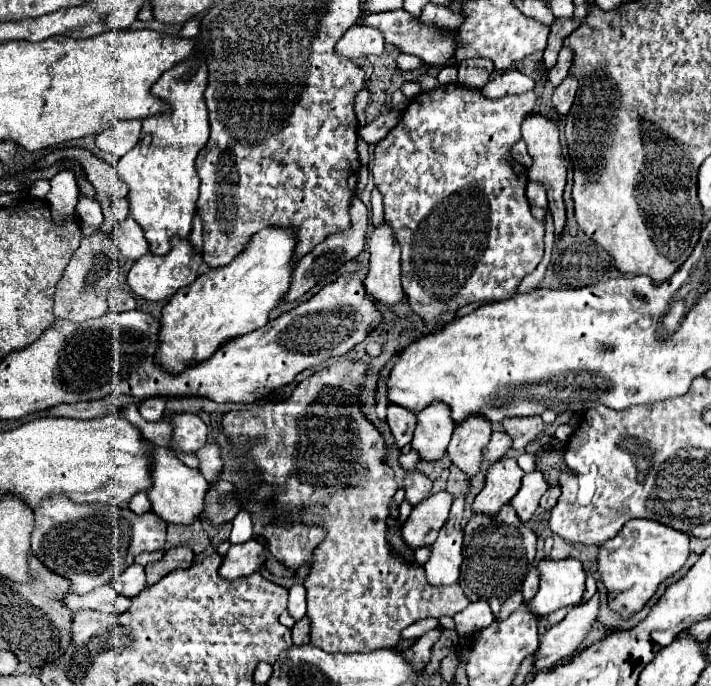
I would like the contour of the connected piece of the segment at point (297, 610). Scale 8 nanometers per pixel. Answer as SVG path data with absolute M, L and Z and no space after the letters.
M294 584L288 594L288 612L294 620L300 620L306 614L306 590L302 584Z

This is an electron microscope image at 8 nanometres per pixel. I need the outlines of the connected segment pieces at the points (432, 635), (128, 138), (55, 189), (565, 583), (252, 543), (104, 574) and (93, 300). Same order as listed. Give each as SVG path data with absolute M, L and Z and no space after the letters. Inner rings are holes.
M440 628L426 632L424 636L420 636L420 638L416 640L416 644L406 652L406 656L408 656L412 662L416 662L418 666L426 664L426 662L430 660L430 648L438 642L440 634L442 634L442 632L440 632Z
M116 120L108 124L100 134L96 134L96 146L118 158L134 148L140 138L140 120Z
M58 172L50 180L50 192L46 194L46 200L50 204L50 212L52 212L54 222L74 216L74 208L78 204L78 186L76 186L74 174Z
M576 558L540 560L536 566L540 574L540 590L526 604L534 616L548 616L554 610L570 608L582 602L586 592L586 572Z
M248 540L244 544L234 544L222 556L222 564L218 568L218 574L222 578L240 578L248 576L252 572L258 572L266 560L264 548L258 540Z
M56 494L40 502L38 508L34 508L36 522L32 530L32 554L42 560L44 566L48 566L52 572L64 576L70 582L70 594L86 594L102 584L112 582L116 576L120 576L130 564L134 564L134 558L144 550L162 550L166 542L166 522L156 512L144 512L136 514L128 508L116 508L112 504L74 504L64 494Z
M102 232L84 236L80 248L72 254L60 282L56 284L54 314L74 322L104 316L108 312L106 296L118 284L122 264L126 264L126 260L120 256L120 252L116 252L116 242L110 236L104 236Z

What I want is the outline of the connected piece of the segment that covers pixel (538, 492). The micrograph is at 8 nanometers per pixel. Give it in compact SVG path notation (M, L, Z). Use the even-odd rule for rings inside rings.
M534 470L534 472L528 472L524 478L522 478L522 486L518 490L518 494L510 500L516 514L520 516L522 522L528 522L536 510L538 510L538 502L542 498L542 494L548 490L548 484L544 480L544 474L540 470Z

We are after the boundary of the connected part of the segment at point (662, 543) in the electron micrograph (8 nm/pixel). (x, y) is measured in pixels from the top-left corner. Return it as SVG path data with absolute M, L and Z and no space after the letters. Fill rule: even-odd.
M630 520L624 528L600 546L598 570L608 590L608 604L628 618L638 612L658 590L660 582L678 572L688 558L688 534L672 530L654 520Z

